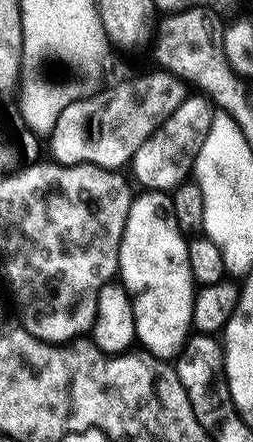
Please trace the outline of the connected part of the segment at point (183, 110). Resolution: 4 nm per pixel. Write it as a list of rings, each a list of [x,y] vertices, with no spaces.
[[[191,93],[185,101],[181,101],[181,105],[177,105],[177,109],[168,119],[149,137],[149,141],[145,141],[145,145],[141,145],[141,149],[137,149],[137,153],[131,159],[129,164],[129,175],[132,180],[140,188],[149,191],[165,191],[172,192],[180,183],[184,182],[192,174],[195,166],[195,158],[201,149],[201,145],[205,141],[205,137],[209,133],[209,125],[213,125],[213,117],[216,108],[210,99],[202,93]]]

